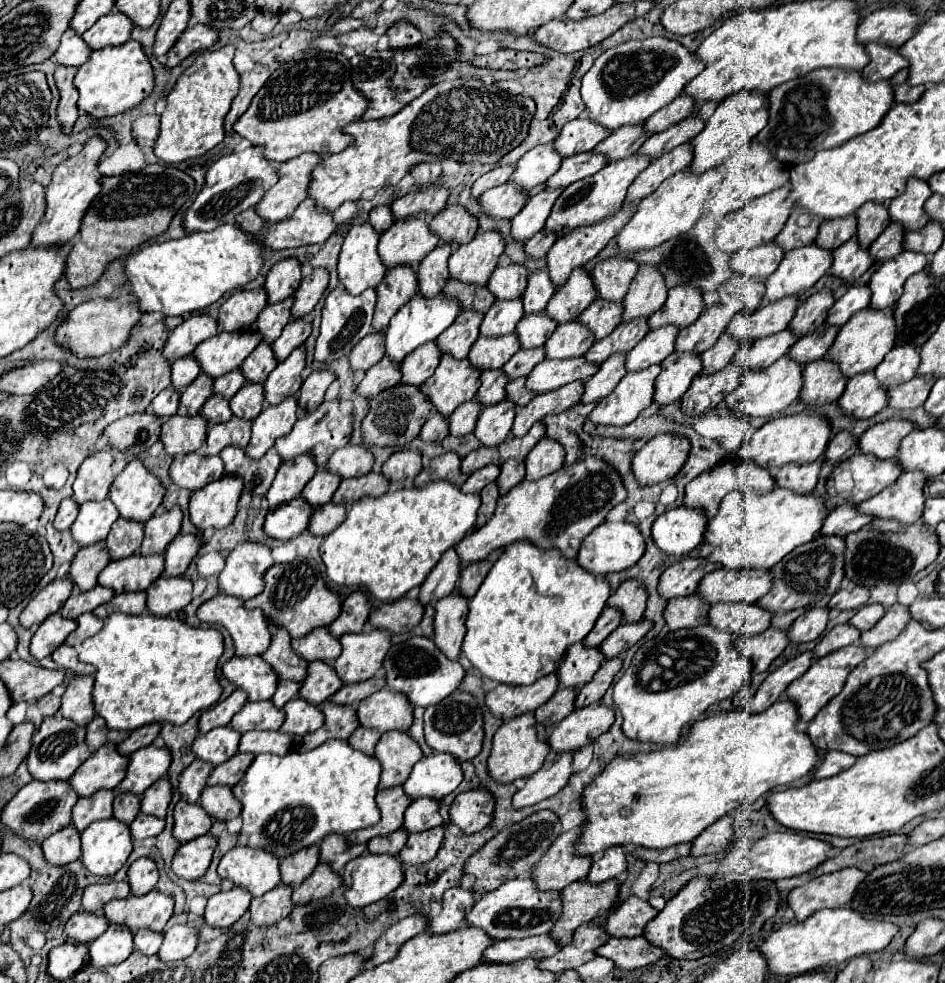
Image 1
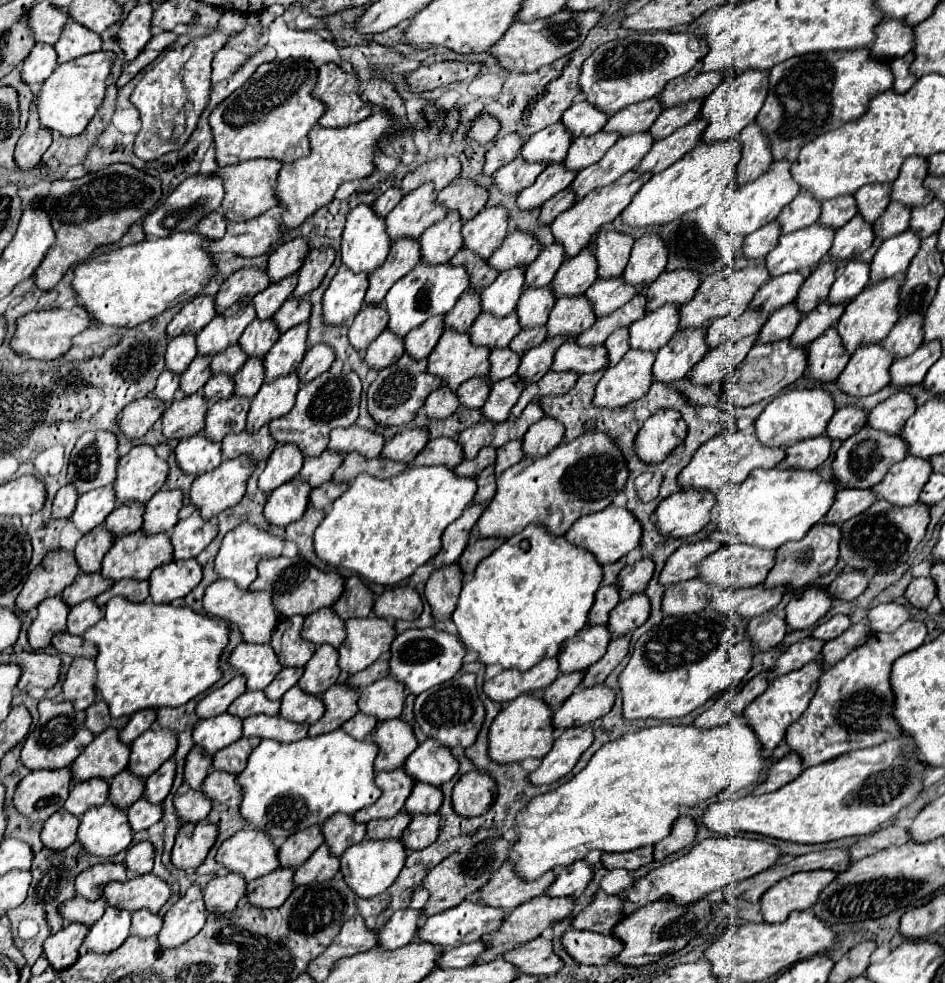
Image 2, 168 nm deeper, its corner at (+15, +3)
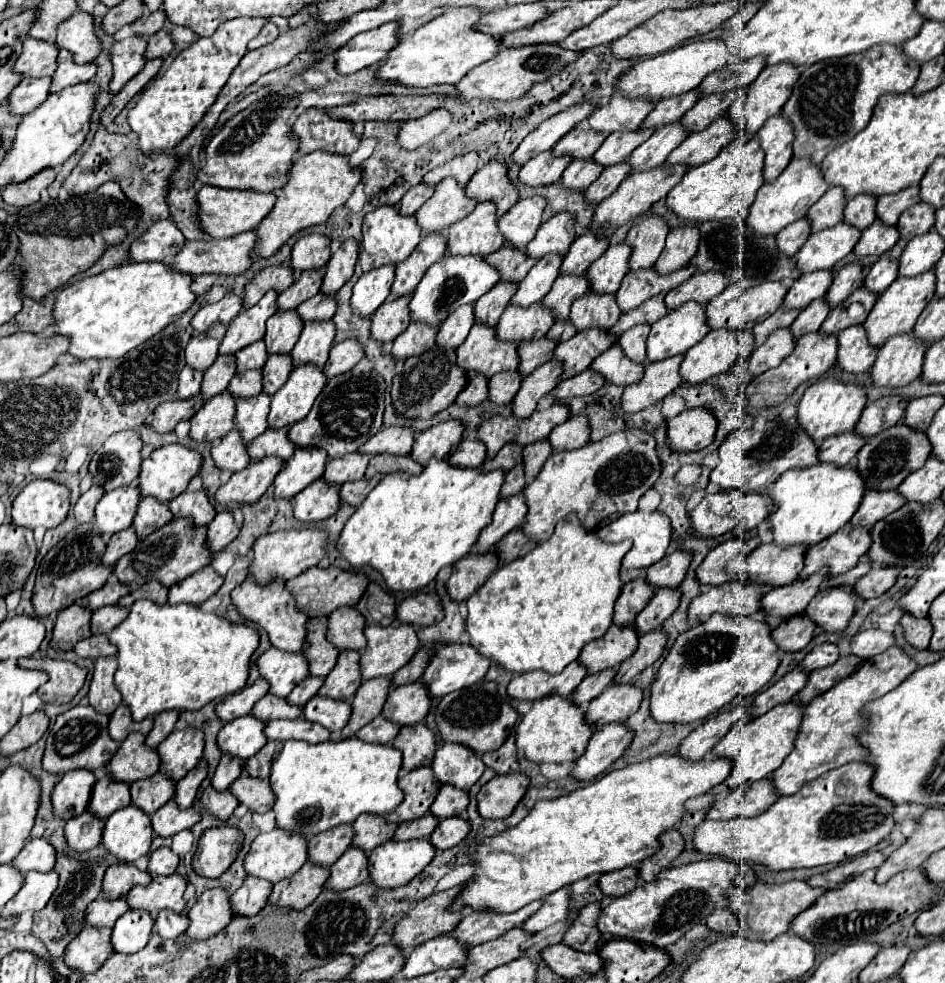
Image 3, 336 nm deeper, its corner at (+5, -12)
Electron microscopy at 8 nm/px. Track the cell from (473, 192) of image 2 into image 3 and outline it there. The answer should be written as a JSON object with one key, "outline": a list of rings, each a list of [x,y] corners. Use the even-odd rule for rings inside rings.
{"outline":[[[491,161],[483,165],[467,183],[467,197],[477,203],[493,201],[497,205],[497,217],[505,215],[517,201],[517,189],[507,181],[507,169],[503,161]]]}

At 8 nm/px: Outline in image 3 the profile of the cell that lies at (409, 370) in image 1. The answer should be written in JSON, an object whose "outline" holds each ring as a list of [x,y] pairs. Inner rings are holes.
{"outline":[[[473,305],[459,307],[459,311],[451,313],[437,331],[435,347],[437,349],[457,349],[473,327]]]}

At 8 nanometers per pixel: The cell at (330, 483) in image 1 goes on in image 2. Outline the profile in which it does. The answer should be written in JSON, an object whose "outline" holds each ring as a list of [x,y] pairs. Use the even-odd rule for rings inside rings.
{"outline":[[[327,452],[321,454],[321,456],[311,456],[311,458],[305,458],[305,464],[303,464],[303,470],[301,470],[301,476],[313,486],[321,486],[325,484],[325,480],[331,480],[333,472],[341,466],[341,460],[343,460],[343,454],[341,452]]]}

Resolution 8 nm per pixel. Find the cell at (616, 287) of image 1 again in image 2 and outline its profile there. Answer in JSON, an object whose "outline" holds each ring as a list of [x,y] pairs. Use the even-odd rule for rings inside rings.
{"outline":[[[601,232],[597,236],[597,262],[599,262],[599,276],[601,278],[611,278],[611,276],[621,276],[627,262],[629,262],[629,252],[635,244],[635,238],[623,232]]]}

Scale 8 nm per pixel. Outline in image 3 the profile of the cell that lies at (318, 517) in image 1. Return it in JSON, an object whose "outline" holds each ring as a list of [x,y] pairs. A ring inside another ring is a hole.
{"outline":[[[375,477],[375,479],[361,479],[361,481],[355,481],[355,483],[347,483],[347,485],[341,485],[341,491],[339,491],[339,497],[341,497],[341,503],[347,503],[351,507],[359,507],[363,503],[363,499],[367,497],[367,493],[379,483],[381,477]]]}

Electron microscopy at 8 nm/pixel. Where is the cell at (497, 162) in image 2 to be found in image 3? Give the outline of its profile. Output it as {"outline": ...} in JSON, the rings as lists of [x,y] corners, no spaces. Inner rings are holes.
{"outline":[[[581,103],[581,105],[569,107],[569,109],[553,115],[551,119],[543,121],[533,133],[529,133],[519,143],[519,147],[511,155],[511,161],[515,165],[525,165],[527,159],[549,151],[557,143],[557,139],[561,139],[565,133],[569,133],[575,127],[575,123],[589,117],[593,109],[595,109],[593,103]]]}

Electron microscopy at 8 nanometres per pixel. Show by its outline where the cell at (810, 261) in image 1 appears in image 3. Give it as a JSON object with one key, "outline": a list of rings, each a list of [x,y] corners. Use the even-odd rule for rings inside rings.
{"outline":[[[839,223],[821,233],[811,233],[805,245],[795,255],[799,273],[807,275],[821,269],[833,269],[837,261],[851,253],[859,235],[861,233],[857,229],[845,223]]]}

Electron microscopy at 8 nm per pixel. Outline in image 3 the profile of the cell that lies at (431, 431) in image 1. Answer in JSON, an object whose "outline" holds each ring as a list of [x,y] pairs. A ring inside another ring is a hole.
{"outline":[[[469,375],[469,381],[465,389],[457,395],[455,403],[475,407],[481,405],[485,399],[487,399],[487,379],[479,379],[479,375]]]}

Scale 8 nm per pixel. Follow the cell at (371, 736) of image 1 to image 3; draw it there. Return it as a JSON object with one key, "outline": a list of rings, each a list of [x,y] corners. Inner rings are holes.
{"outline":[[[379,715],[369,725],[365,725],[363,729],[359,729],[357,737],[363,739],[363,741],[367,741],[367,743],[379,743],[379,745],[385,743],[387,745],[387,743],[391,743],[395,739],[397,731],[399,731],[399,727],[395,723],[389,723],[389,721],[385,721]]]}

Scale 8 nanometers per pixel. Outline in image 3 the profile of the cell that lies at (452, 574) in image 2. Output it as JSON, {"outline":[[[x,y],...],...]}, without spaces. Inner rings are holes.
{"outline":[[[473,551],[467,553],[463,559],[459,559],[459,563],[453,565],[453,573],[445,583],[449,597],[459,603],[467,601],[487,581],[495,567],[499,567],[499,559],[493,551],[485,555],[477,555]]]}

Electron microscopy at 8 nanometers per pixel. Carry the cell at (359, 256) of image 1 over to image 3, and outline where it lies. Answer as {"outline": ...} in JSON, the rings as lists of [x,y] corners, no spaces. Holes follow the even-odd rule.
{"outline":[[[385,205],[385,207],[379,207],[371,213],[365,215],[365,221],[363,221],[363,241],[361,241],[361,247],[365,253],[371,255],[373,259],[373,267],[383,267],[383,265],[399,265],[401,261],[405,261],[413,247],[421,241],[421,229],[415,221],[413,215],[409,217],[403,217],[399,215],[399,211],[391,205]]]}

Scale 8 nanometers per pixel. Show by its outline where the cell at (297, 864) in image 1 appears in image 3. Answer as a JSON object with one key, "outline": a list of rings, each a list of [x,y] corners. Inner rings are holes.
{"outline":[[[335,827],[331,831],[325,831],[323,835],[315,835],[309,841],[309,863],[329,869],[351,845],[353,827]]]}

